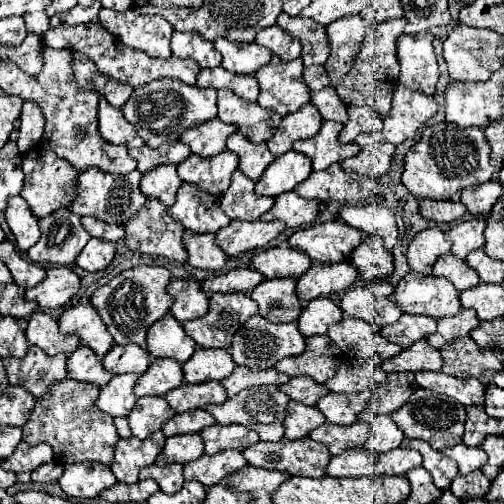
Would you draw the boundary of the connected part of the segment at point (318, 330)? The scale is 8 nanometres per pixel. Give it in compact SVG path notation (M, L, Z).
M320 297L304 307L298 319L298 327L304 337L324 335L332 323L340 323L340 321L342 321L342 309L332 299Z

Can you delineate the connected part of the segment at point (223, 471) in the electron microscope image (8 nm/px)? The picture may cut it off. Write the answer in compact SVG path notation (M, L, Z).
M226 449L226 451L220 451L212 457L202 455L196 461L186 463L184 465L184 479L186 481L200 481L202 485L210 487L210 485L216 485L222 477L242 469L244 465L248 465L248 463L240 451Z

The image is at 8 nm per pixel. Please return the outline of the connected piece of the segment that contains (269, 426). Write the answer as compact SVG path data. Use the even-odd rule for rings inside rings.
M264 385L264 387L256 387L256 389L246 389L244 393L238 393L236 397L224 401L222 405L208 405L206 411L214 415L214 419L220 425L246 425L254 431L258 431L260 439L264 441L280 441L284 435L284 413L286 413L286 403L290 399L284 397L284 393L280 393L278 387L274 385Z

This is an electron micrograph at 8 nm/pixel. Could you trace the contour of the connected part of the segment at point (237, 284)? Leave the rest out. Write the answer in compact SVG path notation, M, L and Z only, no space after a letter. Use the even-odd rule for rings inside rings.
M232 269L224 275L206 279L202 283L202 291L212 293L250 293L256 285L260 285L266 277L254 269Z

